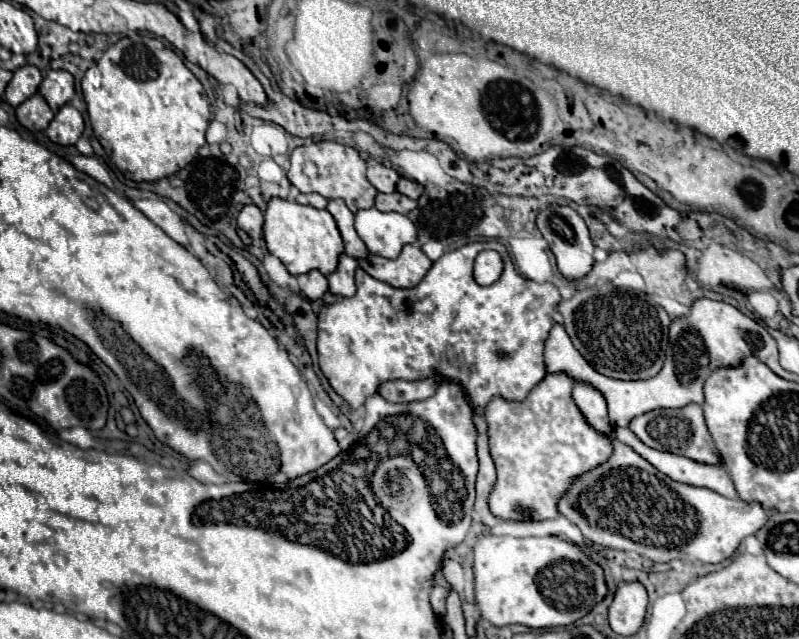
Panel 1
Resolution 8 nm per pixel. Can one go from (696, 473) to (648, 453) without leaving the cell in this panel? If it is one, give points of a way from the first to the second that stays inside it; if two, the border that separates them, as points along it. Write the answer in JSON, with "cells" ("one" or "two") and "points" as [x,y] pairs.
{"cells":"one","points":[[689,468]]}

